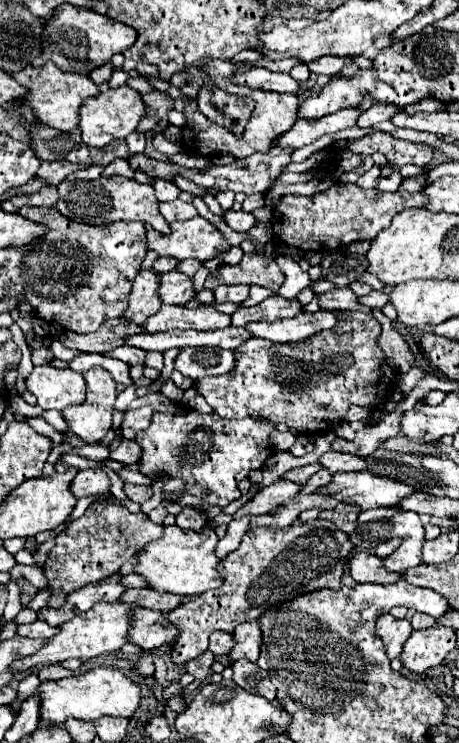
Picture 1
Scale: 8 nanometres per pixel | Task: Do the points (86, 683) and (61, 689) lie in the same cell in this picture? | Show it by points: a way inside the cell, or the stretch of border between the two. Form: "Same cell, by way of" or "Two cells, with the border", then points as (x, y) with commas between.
Same cell, by way of (74, 692)

